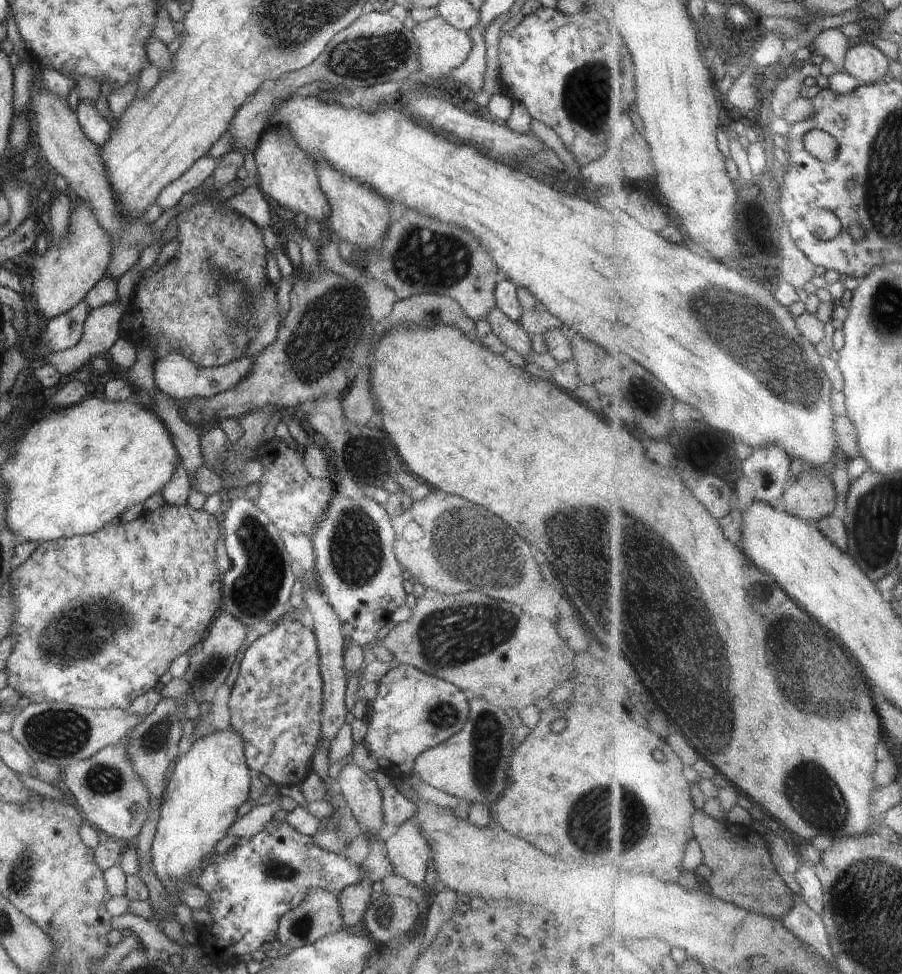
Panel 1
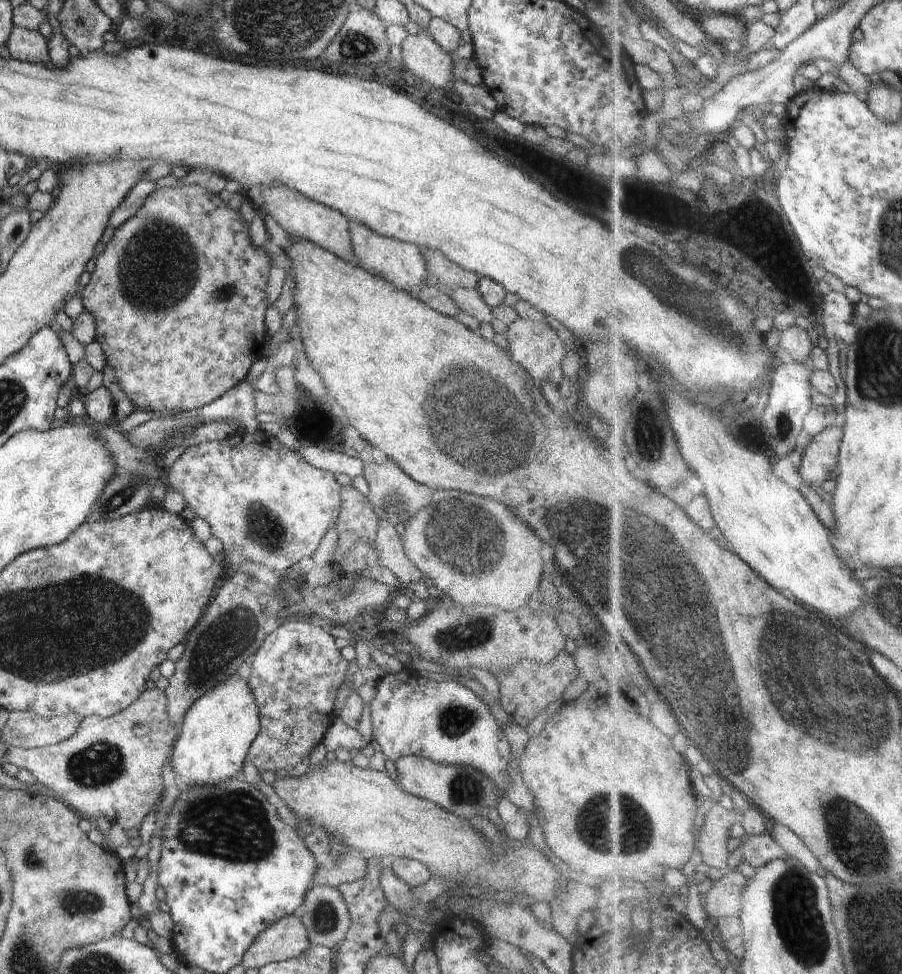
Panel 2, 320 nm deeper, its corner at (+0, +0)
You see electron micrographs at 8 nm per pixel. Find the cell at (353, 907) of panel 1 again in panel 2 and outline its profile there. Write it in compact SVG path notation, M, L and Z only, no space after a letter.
M314 886L304 895L303 906L298 912L299 919L305 924L308 940L312 945L335 949L346 936L351 925L347 904L337 888Z

